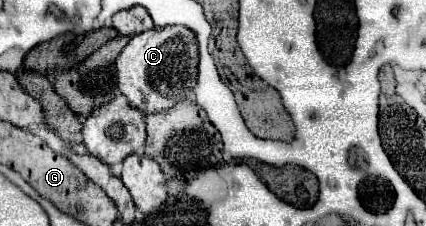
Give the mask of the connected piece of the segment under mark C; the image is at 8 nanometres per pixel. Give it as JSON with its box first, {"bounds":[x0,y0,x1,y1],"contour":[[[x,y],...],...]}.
{"bounds":[117,26,197,114],"contour":[[[185,26],[153,28],[133,36],[117,56],[117,88],[127,98],[129,106],[143,114],[157,114],[173,108],[193,90],[197,82],[197,62],[197,42],[191,30]]]}

